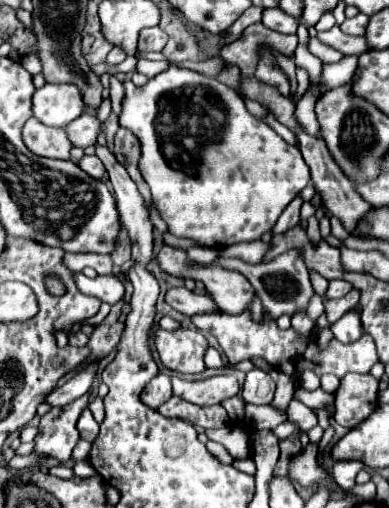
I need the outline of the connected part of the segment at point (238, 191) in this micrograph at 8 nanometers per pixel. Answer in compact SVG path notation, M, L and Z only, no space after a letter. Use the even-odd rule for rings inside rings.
M170 65L166 71L162 71L154 79L150 79L144 87L134 87L132 81L124 81L124 89L126 89L126 97L124 97L124 105L122 105L120 125L126 129L132 129L134 135L142 143L140 171L152 191L154 207L158 209L160 217L166 221L172 235L192 239L206 247L224 247L224 245L232 245L232 243L240 243L240 241L256 241L256 239L260 239L260 235L264 231L268 231L276 225L276 221L282 215L282 211L286 209L286 205L310 183L310 169L308 169L302 153L298 151L298 147L286 145L284 139L272 127L268 127L264 121L258 121L256 117L252 117L244 105L244 99L240 97L240 93L236 89L232 89L212 77L206 77L202 73L178 67L178 65Z

